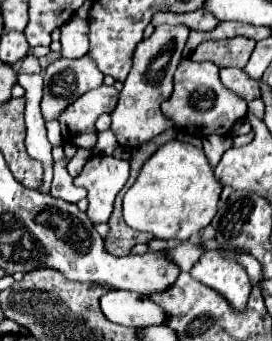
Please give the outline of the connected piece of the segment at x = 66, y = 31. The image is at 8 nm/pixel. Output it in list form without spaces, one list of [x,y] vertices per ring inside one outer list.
[[[73,16],[65,26],[61,26],[61,54],[65,58],[81,58],[89,52],[89,22]]]

